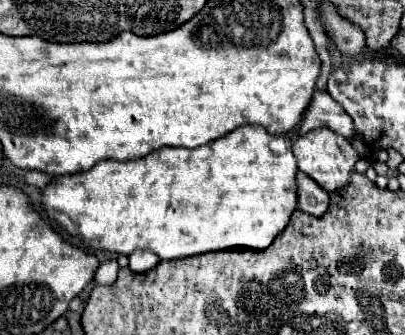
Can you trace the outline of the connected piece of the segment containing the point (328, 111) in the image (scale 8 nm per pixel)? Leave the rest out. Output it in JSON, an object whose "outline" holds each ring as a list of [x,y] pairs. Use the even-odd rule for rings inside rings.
{"outline":[[[315,90],[311,104],[307,106],[305,116],[301,120],[299,136],[307,134],[309,130],[315,130],[315,128],[329,128],[345,138],[351,138],[353,120],[349,118],[349,114],[345,110],[341,110],[341,106],[327,92]]]}

